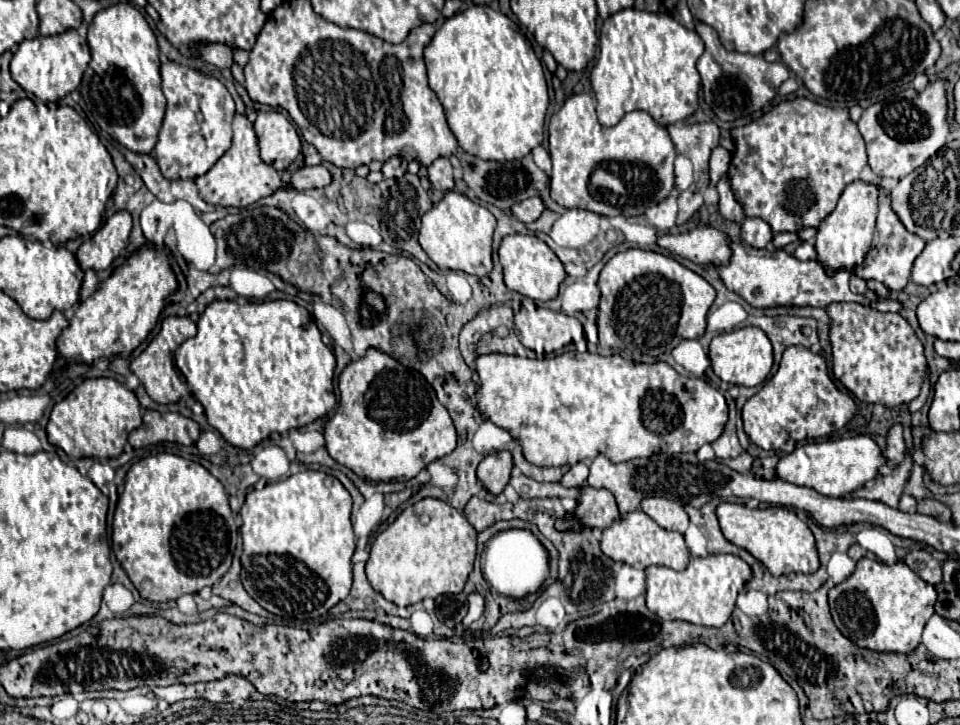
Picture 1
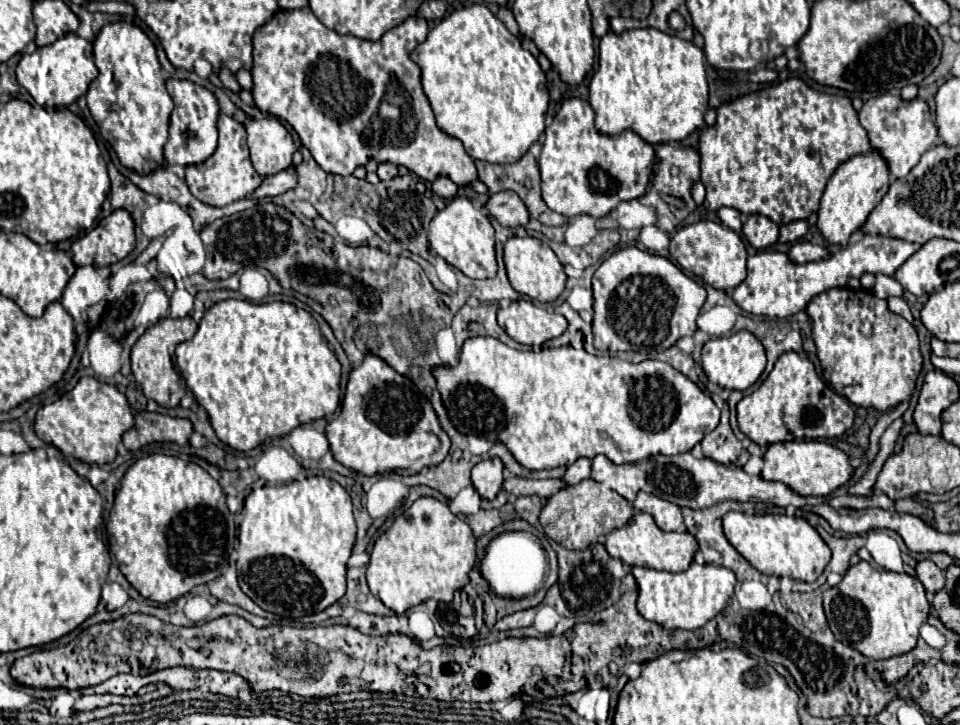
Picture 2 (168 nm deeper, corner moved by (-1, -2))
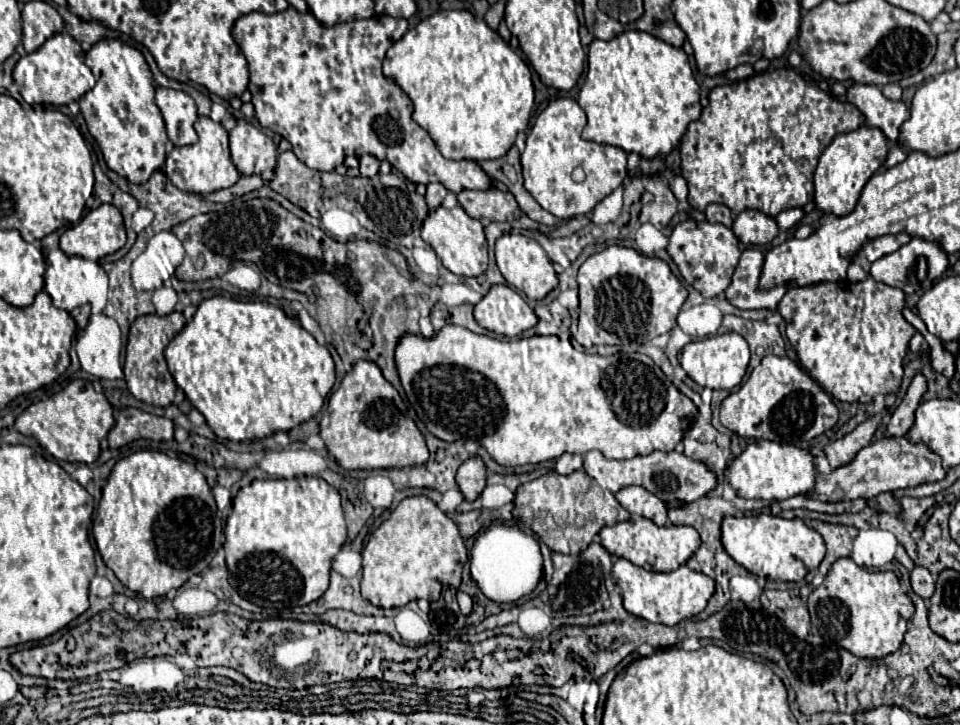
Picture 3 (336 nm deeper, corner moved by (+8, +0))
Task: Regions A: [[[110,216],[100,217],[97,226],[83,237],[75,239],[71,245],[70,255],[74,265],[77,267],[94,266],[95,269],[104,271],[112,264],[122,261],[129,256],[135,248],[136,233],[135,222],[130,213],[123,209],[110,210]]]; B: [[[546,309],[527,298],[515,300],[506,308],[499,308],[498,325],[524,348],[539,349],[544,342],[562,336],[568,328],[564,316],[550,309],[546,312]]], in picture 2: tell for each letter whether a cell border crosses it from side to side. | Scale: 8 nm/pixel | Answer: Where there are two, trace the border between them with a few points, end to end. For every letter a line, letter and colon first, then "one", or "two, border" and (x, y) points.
A: one
B: one

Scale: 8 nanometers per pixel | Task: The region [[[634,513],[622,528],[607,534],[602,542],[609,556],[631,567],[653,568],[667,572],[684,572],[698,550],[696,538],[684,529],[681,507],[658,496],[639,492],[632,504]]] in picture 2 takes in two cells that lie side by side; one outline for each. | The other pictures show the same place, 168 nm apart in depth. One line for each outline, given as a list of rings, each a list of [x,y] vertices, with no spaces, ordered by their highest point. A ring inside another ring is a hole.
[[[639,492],[632,504],[634,512],[646,512],[650,514],[654,523],[664,532],[675,532],[684,528],[684,520],[681,507],[662,500],[658,496]]]
[[[634,512],[631,520],[622,528],[617,528],[607,534],[602,540],[609,556],[621,560],[631,567],[653,568],[667,570],[667,572],[684,572],[688,570],[694,560],[694,553],[698,550],[696,538],[685,529],[675,532],[664,532],[654,523],[654,519],[646,512]]]

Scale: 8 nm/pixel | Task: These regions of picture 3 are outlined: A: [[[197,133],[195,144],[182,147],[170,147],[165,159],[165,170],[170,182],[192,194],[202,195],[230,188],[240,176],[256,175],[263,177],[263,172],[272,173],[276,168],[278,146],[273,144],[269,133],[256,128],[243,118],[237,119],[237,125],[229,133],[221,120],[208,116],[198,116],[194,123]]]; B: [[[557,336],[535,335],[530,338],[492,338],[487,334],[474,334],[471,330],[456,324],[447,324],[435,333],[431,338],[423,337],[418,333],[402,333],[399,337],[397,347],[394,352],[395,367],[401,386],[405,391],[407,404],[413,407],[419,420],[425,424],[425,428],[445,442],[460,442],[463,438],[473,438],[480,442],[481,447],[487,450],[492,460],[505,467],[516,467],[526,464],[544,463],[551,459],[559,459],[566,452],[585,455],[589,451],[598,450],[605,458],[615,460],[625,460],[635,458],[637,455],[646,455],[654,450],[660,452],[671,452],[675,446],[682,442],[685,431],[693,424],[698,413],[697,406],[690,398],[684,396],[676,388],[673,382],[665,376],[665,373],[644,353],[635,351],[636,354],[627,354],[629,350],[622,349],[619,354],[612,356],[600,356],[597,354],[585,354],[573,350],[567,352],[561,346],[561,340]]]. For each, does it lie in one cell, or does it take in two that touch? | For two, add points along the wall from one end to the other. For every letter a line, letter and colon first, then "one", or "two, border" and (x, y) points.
A: two, border (228, 133), (230, 159), (240, 175)
B: one

